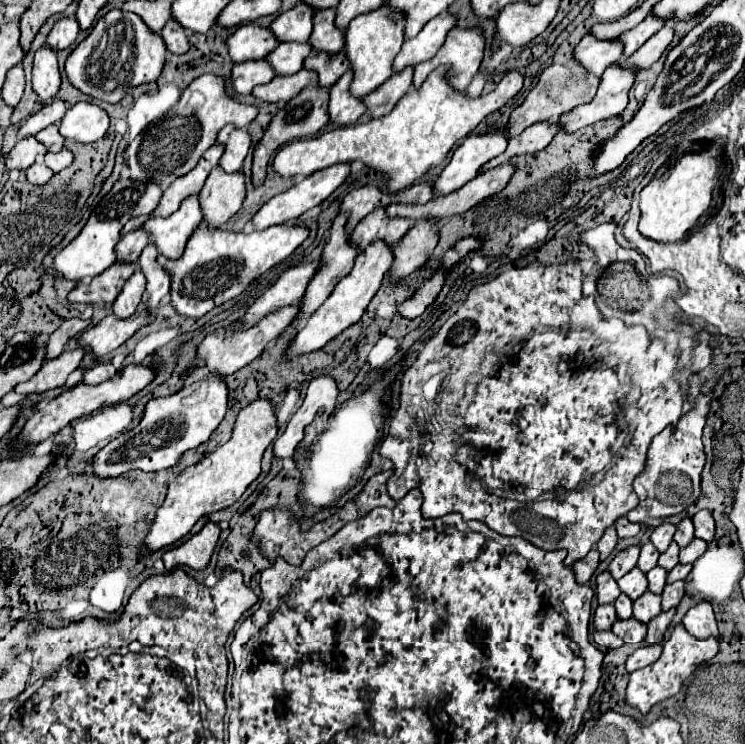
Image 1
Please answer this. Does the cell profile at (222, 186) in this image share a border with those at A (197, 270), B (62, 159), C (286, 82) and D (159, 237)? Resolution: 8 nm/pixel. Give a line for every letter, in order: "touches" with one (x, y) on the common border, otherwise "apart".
A: touches (212, 227)
B: apart
C: apart
D: touches (201, 207)

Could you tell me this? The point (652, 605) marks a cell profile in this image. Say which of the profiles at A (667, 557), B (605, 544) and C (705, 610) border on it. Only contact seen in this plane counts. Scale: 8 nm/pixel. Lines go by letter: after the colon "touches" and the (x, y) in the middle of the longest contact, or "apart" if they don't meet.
A: apart
B: apart
C: apart

